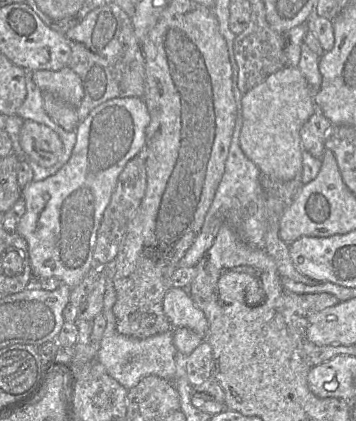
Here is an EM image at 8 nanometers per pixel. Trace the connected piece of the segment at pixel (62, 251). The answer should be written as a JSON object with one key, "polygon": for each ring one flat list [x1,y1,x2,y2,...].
{"polygon":[[141,97,103,102,80,120,69,160,55,174,22,189,26,210,16,233,27,242,34,277,55,277,72,289,94,266,93,252,103,213,126,163,143,154,149,122,150,114]]}

